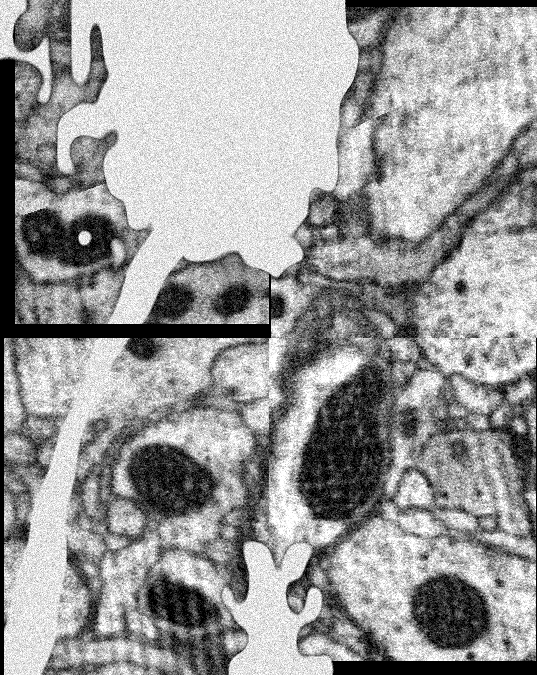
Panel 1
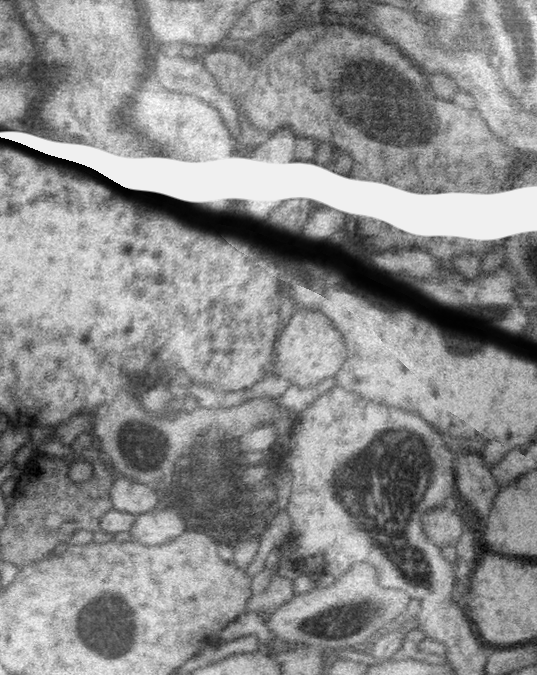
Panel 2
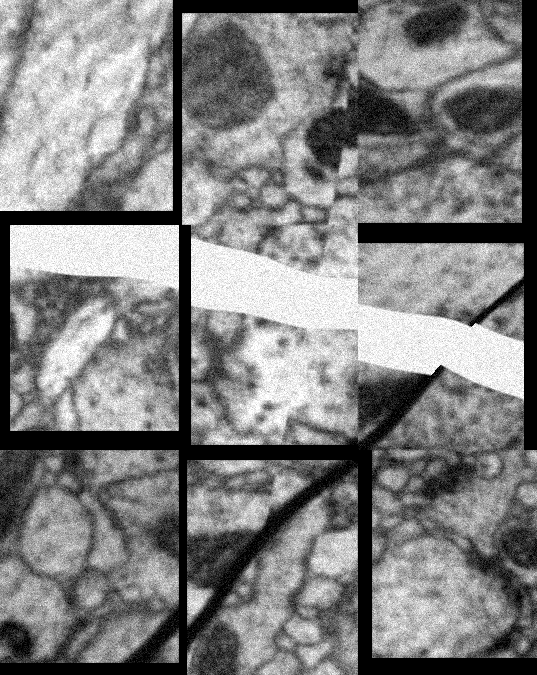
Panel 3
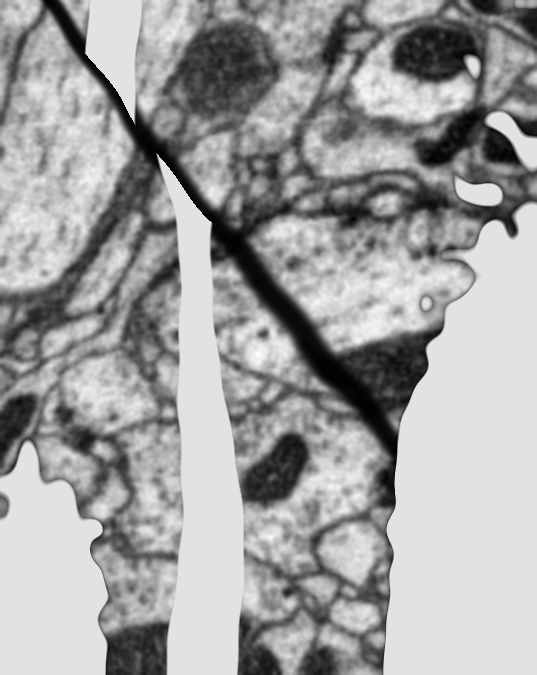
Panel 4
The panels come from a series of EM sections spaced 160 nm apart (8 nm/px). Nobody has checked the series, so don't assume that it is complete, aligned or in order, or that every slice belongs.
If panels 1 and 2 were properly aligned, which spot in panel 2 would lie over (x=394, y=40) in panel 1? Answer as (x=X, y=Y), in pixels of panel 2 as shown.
(x=160, y=33)

